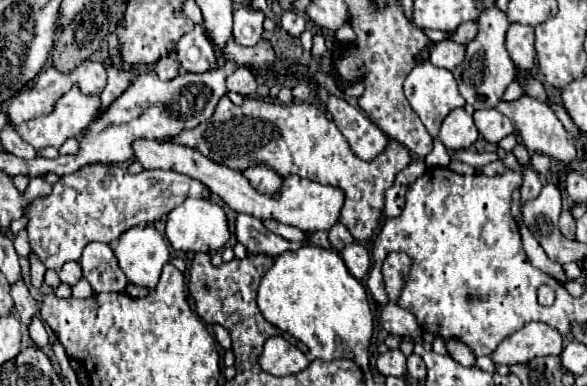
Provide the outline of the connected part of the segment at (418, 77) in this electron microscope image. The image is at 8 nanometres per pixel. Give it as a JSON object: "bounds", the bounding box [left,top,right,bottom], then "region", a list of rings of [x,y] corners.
{"bounds":[403,61,465,155],"region":[[[423,61],[407,75],[403,87],[405,87],[405,97],[411,103],[413,111],[419,115],[419,119],[423,121],[427,131],[433,135],[433,150],[429,155],[449,155],[445,146],[438,140],[441,123],[453,109],[465,107],[463,97],[459,95],[459,89],[457,89],[457,81],[453,79],[453,73],[447,69],[439,69],[439,67],[431,65],[429,61]]]}

